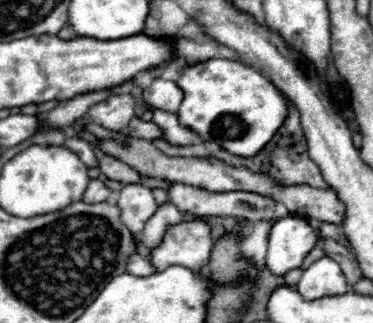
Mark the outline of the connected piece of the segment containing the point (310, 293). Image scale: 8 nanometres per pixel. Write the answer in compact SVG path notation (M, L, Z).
M330 256L316 260L308 270L304 270L296 288L306 300L316 300L322 296L334 296L334 294L348 292L346 278L340 266Z

